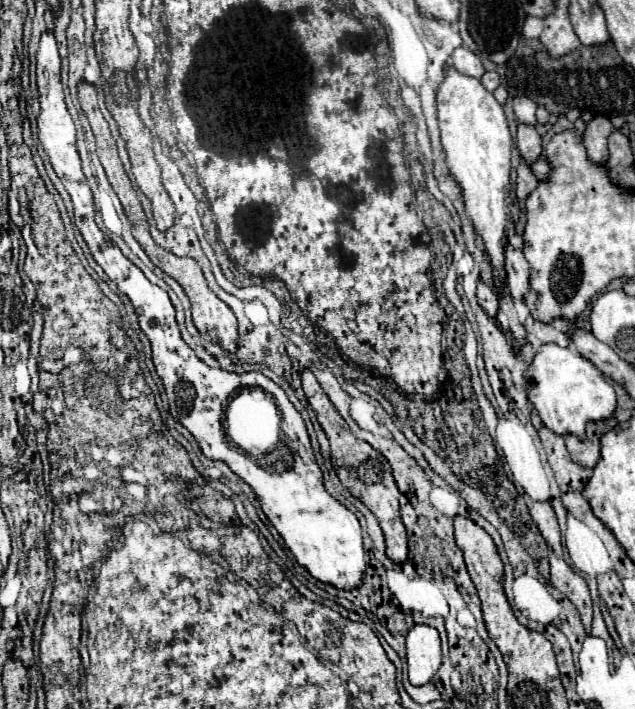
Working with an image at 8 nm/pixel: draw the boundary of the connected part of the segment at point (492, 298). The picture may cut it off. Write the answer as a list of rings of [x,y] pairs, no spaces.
[[[482,280],[478,282],[478,302],[480,302],[480,306],[484,308],[484,312],[490,318],[496,316],[496,312],[498,312],[498,296],[496,296],[494,288],[490,284],[482,282]]]

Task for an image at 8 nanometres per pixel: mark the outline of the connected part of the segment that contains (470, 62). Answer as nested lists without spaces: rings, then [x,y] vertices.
[[[460,46],[452,52],[452,66],[462,72],[462,74],[468,74],[468,76],[474,76],[474,78],[482,78],[484,74],[484,66],[480,62],[480,58],[476,54],[472,54],[472,50]]]

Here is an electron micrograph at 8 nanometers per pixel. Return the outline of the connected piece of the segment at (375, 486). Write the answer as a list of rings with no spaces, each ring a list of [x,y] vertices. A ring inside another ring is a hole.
[[[312,370],[302,372],[302,388],[304,388],[304,394],[306,394],[310,406],[314,408],[314,412],[318,416],[318,422],[322,424],[322,428],[330,440],[332,464],[334,464],[334,470],[336,470],[340,482],[350,490],[352,496],[360,498],[372,510],[372,514],[378,518],[378,522],[384,530],[384,536],[386,536],[386,556],[400,564],[406,562],[408,560],[408,536],[406,536],[406,528],[400,518],[400,506],[398,506],[400,490],[394,482],[388,460],[380,452],[376,452],[368,442],[364,442],[352,434],[350,426],[338,414],[338,410],[330,402],[330,398],[324,394],[324,390],[322,390],[320,382],[316,380],[316,376],[312,374]]]

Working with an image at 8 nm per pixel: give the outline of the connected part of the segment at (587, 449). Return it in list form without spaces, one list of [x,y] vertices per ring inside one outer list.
[[[588,422],[586,426],[586,440],[580,442],[574,434],[566,434],[566,448],[574,462],[586,468],[594,468],[600,458],[600,436],[602,436],[604,422]]]

